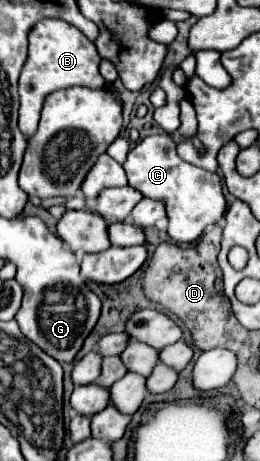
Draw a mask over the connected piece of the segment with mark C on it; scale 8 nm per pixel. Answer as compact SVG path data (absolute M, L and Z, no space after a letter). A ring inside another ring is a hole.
M171 134L161 136L147 136L141 140L127 156L123 164L129 186L143 192L147 198L157 198L167 202L167 216L169 216L169 236L175 242L193 242L197 240L205 226L215 224L227 212L227 200L223 194L221 178L213 172L205 172L203 168L191 166L189 162L181 160L175 150L175 142Z

